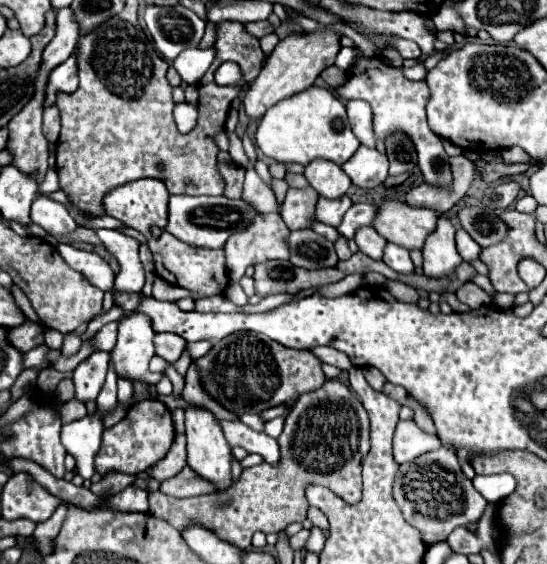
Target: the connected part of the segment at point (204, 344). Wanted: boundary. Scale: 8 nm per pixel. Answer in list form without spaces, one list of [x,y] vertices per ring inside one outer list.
[[[196,341],[192,345],[186,345],[186,349],[190,351],[192,359],[200,359],[208,353],[208,349],[212,349],[212,341]]]

